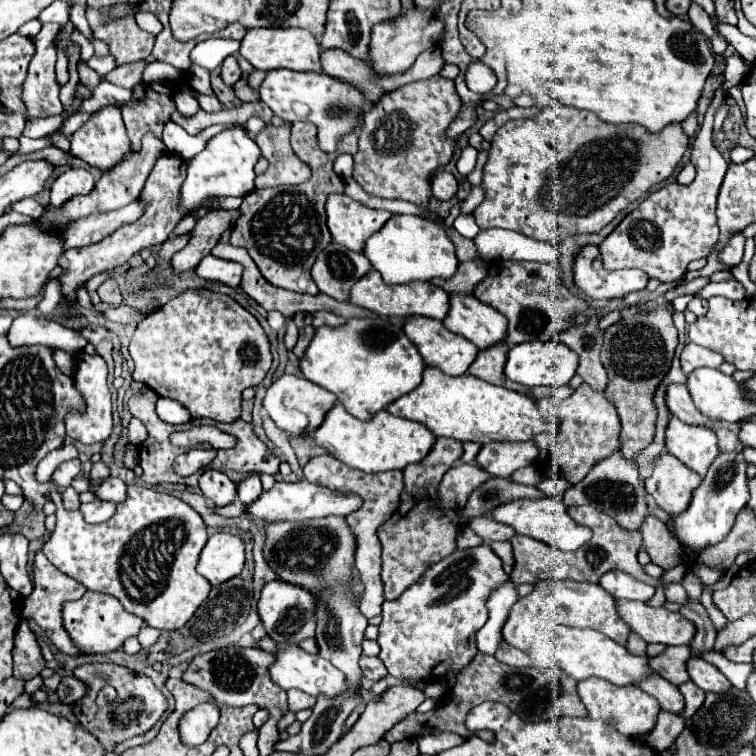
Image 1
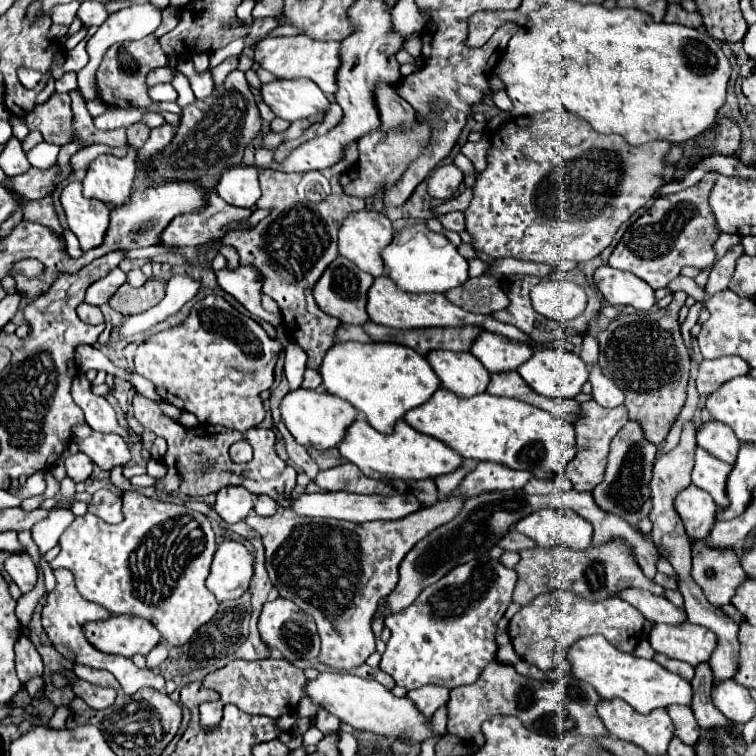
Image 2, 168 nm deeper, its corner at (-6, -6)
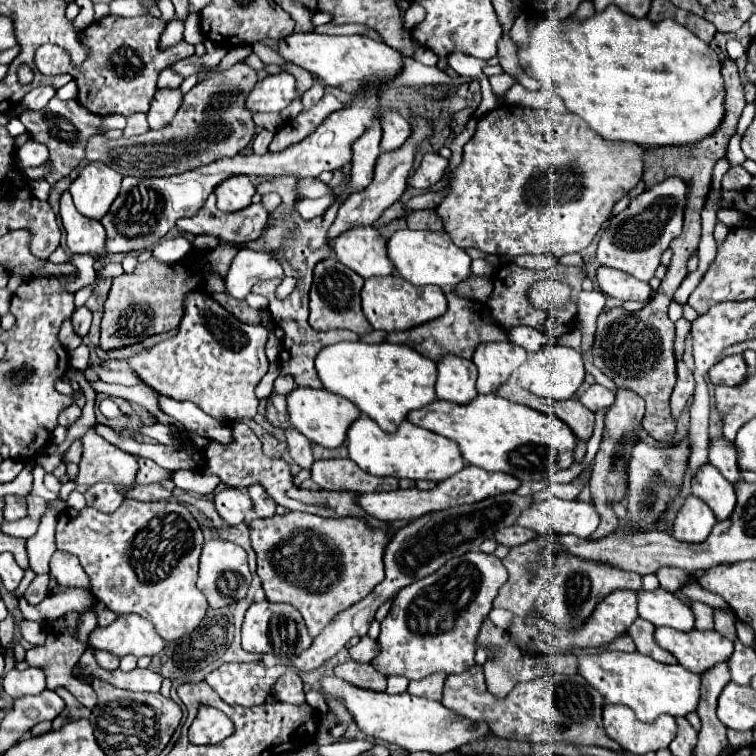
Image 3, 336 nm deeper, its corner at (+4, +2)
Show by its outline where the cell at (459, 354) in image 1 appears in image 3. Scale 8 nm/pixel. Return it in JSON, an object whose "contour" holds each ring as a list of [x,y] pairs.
{"contour":[[[445,356],[445,360],[437,364],[437,384],[435,384],[437,398],[455,404],[467,404],[477,396],[475,380],[477,368],[473,368],[473,360]]]}

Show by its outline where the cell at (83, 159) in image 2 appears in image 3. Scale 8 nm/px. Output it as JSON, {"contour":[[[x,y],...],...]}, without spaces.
{"contour":[[[235,64],[223,74],[213,74],[209,80],[195,84],[181,102],[175,118],[163,130],[149,130],[139,136],[109,140],[105,136],[91,136],[85,148],[89,162],[101,160],[123,176],[173,176],[197,166],[211,164],[225,156],[239,154],[255,134],[255,122],[245,108],[245,100],[257,82],[257,72],[245,64]]]}

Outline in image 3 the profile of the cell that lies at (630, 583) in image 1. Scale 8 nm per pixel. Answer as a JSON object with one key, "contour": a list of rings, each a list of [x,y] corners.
{"contour":[[[657,588],[653,592],[639,590],[637,592],[637,606],[639,606],[639,616],[655,626],[671,626],[675,630],[693,630],[693,612],[691,608],[677,598],[675,594]]]}

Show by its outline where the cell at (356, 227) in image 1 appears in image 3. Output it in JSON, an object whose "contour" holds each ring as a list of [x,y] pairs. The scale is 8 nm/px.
{"contour":[[[371,224],[343,232],[331,246],[337,260],[363,278],[389,276],[395,272],[391,260],[387,258],[387,240]]]}

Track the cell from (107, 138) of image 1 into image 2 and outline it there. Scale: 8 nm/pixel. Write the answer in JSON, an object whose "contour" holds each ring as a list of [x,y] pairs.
{"contour":[[[135,154],[125,158],[99,156],[87,168],[83,180],[83,196],[101,200],[113,208],[129,202],[135,182]]]}

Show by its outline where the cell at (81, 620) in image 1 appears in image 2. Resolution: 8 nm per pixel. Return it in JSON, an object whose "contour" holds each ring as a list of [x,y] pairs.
{"contour":[[[111,616],[99,624],[87,624],[87,640],[107,654],[121,654],[131,658],[135,654],[147,656],[163,642],[159,630],[139,616]]]}

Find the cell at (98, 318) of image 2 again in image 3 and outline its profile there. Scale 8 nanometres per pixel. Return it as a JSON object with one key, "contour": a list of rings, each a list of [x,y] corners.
{"contour":[[[81,306],[81,308],[75,308],[73,316],[71,316],[71,324],[75,328],[77,334],[85,336],[91,328],[91,310],[87,306]]]}

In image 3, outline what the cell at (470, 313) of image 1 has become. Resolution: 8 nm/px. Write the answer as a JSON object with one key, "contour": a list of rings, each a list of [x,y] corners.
{"contour":[[[513,342],[479,344],[473,352],[473,362],[479,368],[477,390],[481,394],[495,392],[525,360],[527,352]]]}

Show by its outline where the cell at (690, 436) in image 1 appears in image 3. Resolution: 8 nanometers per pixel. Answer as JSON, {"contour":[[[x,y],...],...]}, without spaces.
{"contour":[[[703,464],[691,478],[691,492],[699,496],[717,516],[717,520],[725,520],[731,516],[735,508],[735,490],[733,484],[721,476],[713,464]]]}

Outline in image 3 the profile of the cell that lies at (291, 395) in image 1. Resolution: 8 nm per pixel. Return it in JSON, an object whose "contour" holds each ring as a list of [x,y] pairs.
{"contour":[[[295,388],[287,394],[287,412],[289,422],[295,430],[299,430],[303,436],[307,436],[313,444],[325,446],[325,448],[337,448],[345,442],[345,432],[351,426],[357,416],[361,416],[359,408],[327,390],[315,390],[315,388]]]}

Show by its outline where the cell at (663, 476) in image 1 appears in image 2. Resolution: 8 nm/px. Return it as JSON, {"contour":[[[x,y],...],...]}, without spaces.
{"contour":[[[693,484],[683,492],[679,492],[679,500],[675,500],[675,510],[679,512],[687,536],[693,542],[705,540],[711,534],[719,512],[711,496],[707,496],[707,492],[695,488]]]}

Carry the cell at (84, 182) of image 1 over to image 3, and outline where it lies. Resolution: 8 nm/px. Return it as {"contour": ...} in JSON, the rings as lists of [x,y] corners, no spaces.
{"contour":[[[61,194],[61,222],[67,232],[67,246],[71,252],[77,254],[93,254],[103,256],[105,254],[105,230],[99,220],[89,220],[77,212],[71,194]]]}

